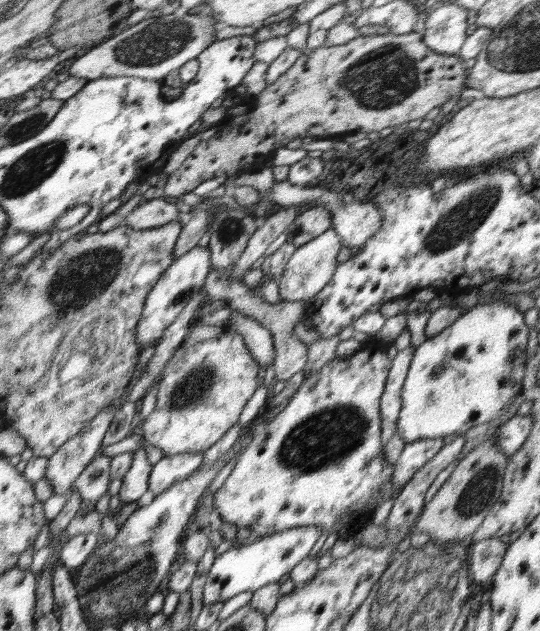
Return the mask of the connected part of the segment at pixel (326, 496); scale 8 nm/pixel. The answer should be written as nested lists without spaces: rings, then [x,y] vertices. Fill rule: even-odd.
[[[380,349],[375,352],[371,350],[360,350],[353,356],[349,357],[335,357],[330,360],[321,370],[314,371],[309,377],[305,377],[300,387],[293,393],[291,400],[281,412],[279,412],[274,419],[271,419],[263,425],[257,427],[254,437],[248,441],[245,446],[245,450],[239,460],[235,464],[229,478],[223,482],[223,486],[214,494],[215,503],[214,509],[217,510],[221,521],[223,523],[229,523],[231,525],[237,525],[238,528],[245,527],[249,531],[258,534],[259,538],[266,537],[275,533],[279,533],[288,529],[296,527],[319,527],[323,529],[323,532],[332,529],[339,519],[343,517],[347,511],[351,511],[349,523],[366,525],[365,518],[370,516],[372,512],[379,509],[379,506],[383,506],[383,502],[389,499],[397,499],[398,493],[391,493],[386,491],[388,483],[392,481],[394,465],[390,465],[385,458],[384,451],[382,450],[381,442],[381,415],[380,415],[380,402],[381,395],[385,390],[387,382],[388,372],[392,360],[387,357],[385,349]]]

